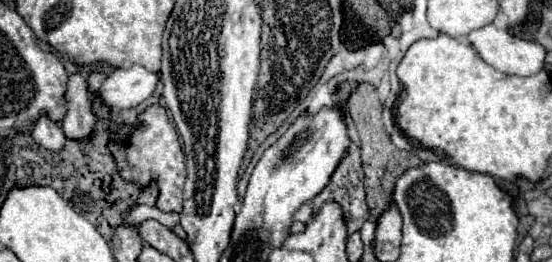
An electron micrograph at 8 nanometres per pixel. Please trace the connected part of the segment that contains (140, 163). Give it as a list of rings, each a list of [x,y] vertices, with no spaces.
[[[161,105],[149,107],[141,113],[143,127],[135,131],[129,139],[129,147],[117,147],[117,159],[121,159],[121,175],[141,187],[145,183],[155,181],[159,185],[159,199],[157,209],[161,211],[181,211],[183,201],[183,183],[185,183],[185,155],[179,145],[179,135],[175,127],[167,119],[167,111]]]

